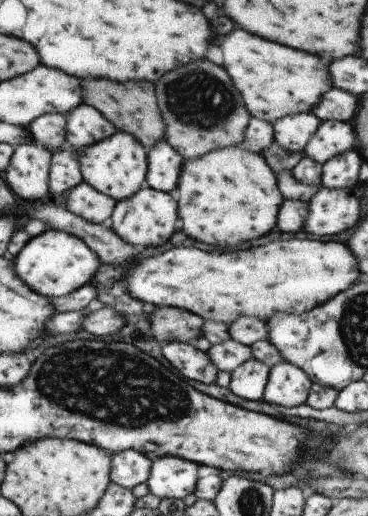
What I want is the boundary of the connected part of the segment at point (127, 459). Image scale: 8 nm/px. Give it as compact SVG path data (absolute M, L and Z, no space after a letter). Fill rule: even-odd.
M136 450L111 454L109 478L112 483L131 490L144 483L149 476L151 461Z

